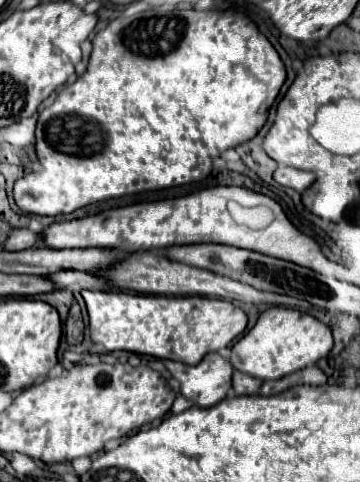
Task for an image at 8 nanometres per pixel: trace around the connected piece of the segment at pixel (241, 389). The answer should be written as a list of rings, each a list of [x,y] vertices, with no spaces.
[[[234,373],[234,391],[238,395],[252,395],[252,393],[258,393],[260,391],[260,385],[262,381],[256,379],[256,377],[250,377],[250,375],[244,375],[244,373]]]

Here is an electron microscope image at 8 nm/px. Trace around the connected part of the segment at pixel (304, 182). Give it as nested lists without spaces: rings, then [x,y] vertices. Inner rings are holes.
[[[280,165],[276,171],[274,171],[274,179],[284,185],[284,187],[292,187],[296,189],[298,193],[302,193],[306,187],[310,187],[316,179],[316,175],[312,171],[302,171],[302,169],[296,169],[296,167],[286,167],[286,165]]]

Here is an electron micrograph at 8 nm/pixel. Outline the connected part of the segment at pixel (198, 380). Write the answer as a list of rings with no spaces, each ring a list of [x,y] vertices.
[[[208,353],[198,365],[172,363],[170,373],[180,381],[180,391],[198,407],[212,407],[220,403],[232,379],[232,365],[218,353]]]

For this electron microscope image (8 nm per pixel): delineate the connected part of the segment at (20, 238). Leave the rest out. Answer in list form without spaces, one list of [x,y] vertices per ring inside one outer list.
[[[12,229],[12,233],[8,235],[6,243],[2,245],[2,249],[6,251],[20,251],[20,249],[28,249],[34,243],[40,243],[40,235],[30,231],[30,229]]]

